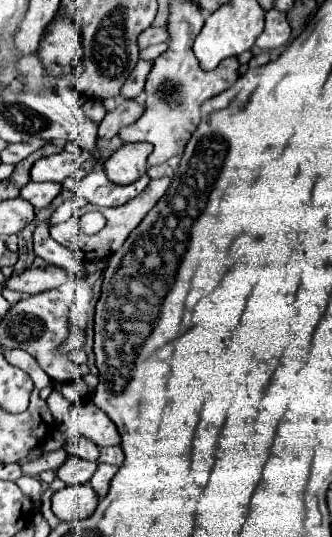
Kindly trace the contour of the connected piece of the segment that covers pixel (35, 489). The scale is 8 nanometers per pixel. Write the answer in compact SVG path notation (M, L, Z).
M20 476L16 480L16 484L34 502L34 506L38 508L40 506L40 496L42 496L42 490L44 490L44 486L40 484L40 480L38 478L32 478L32 476Z

